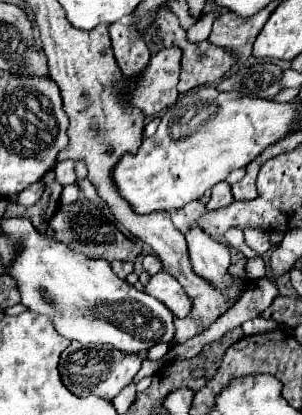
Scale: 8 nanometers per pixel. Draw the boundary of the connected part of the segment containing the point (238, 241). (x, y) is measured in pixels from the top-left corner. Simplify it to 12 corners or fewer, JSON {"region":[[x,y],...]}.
{"region":[[239,228],[225,232],[225,242],[237,248],[245,258],[257,258]]}

